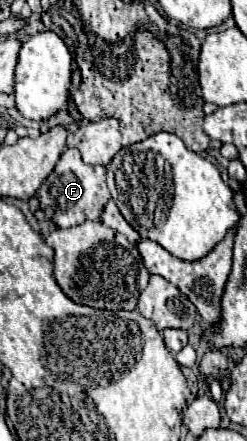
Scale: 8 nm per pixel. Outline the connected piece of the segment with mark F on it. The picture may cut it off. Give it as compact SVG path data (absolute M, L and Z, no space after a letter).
M67 148L49 178L37 190L41 210L59 228L71 228L87 220L101 220L101 212L111 198L109 188L105 184L105 174L105 166L89 166L81 160L77 148Z

